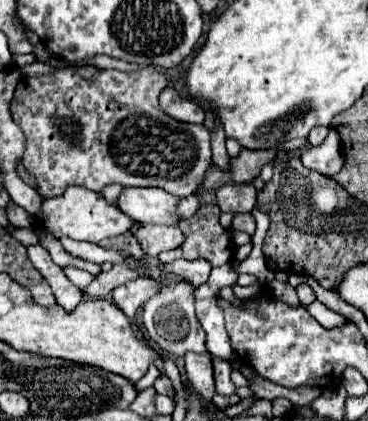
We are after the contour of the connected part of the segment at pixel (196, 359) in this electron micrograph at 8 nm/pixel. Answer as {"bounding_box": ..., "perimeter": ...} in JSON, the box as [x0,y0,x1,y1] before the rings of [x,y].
{"bounding_box":[185,352,215,400],"perimeter":[[[209,352],[205,354],[185,354],[185,370],[187,370],[187,382],[193,392],[203,396],[203,400],[211,400],[215,394],[213,386],[213,356]]]}

